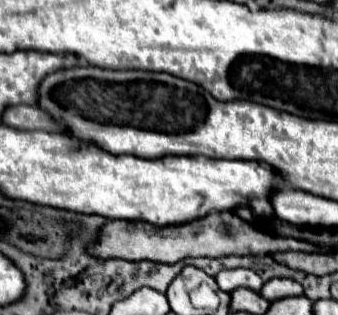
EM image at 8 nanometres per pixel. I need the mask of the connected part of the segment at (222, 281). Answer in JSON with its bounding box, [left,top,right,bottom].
[216,268,262,292]

